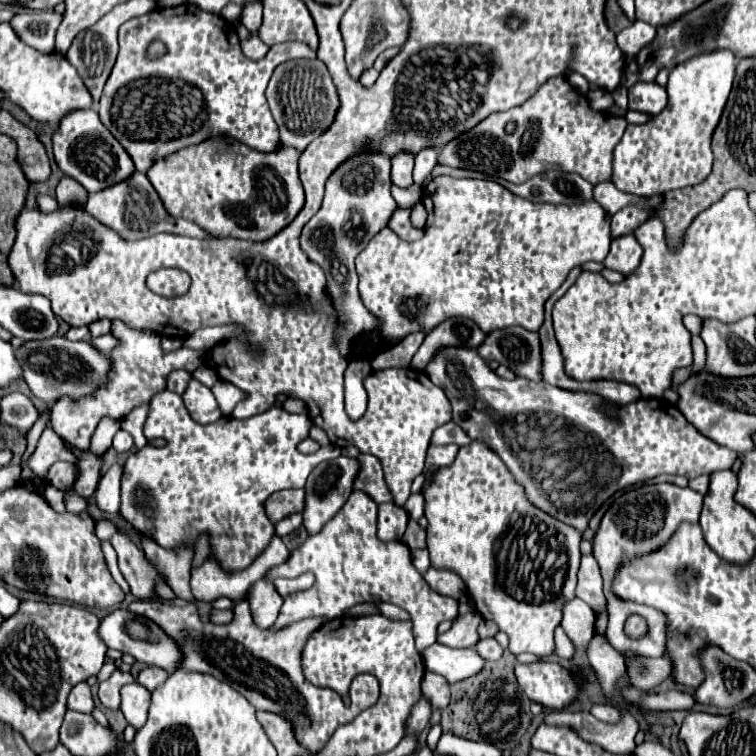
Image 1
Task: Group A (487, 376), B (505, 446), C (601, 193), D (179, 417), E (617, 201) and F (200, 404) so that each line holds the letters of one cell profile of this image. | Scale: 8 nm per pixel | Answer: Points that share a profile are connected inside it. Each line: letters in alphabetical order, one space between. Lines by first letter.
A B
C E
D
F

